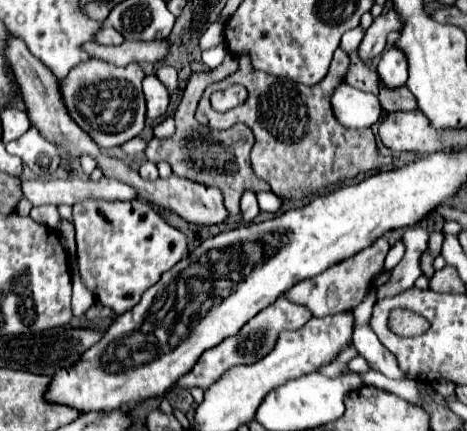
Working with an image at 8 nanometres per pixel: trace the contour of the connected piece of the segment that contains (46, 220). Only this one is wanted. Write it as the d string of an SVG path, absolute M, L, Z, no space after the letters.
M33 207L31 209L31 217L35 221L41 221L43 225L49 225L51 229L57 229L57 223L59 223L59 213L57 213L57 207Z

